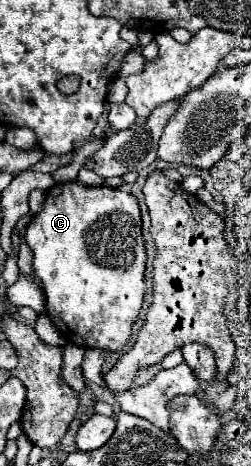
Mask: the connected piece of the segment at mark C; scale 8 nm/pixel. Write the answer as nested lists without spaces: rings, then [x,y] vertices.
[[[78,181],[56,183],[46,193],[42,211],[26,227],[24,239],[34,251],[34,273],[42,281],[46,311],[68,343],[122,351],[144,301],[146,251],[140,231],[140,209],[132,193],[112,187],[86,187]]]

